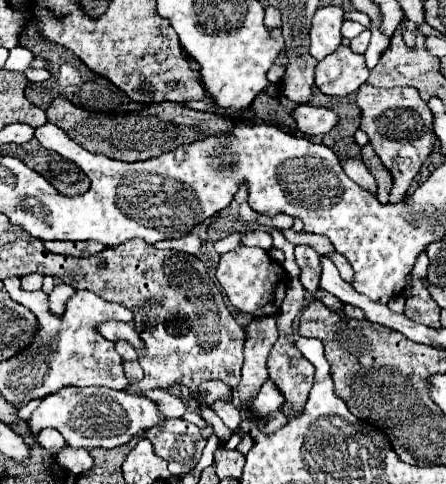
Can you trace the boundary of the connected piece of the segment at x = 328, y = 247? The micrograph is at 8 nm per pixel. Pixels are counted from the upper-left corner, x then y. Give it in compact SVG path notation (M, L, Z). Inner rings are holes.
M284 230L282 232L286 236L288 242L292 244L308 244L312 246L318 254L332 254L334 246L330 244L330 240L326 236L318 236L318 234L306 234L306 232L294 232L294 230Z

